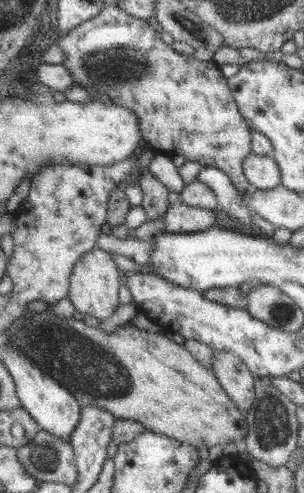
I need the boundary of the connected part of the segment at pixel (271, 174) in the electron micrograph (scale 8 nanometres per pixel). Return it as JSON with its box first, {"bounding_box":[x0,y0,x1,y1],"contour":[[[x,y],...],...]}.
{"bounding_box":[242,152,280,190],"contour":[[[250,152],[243,159],[242,171],[251,189],[269,190],[280,184],[280,172],[271,156]]]}

